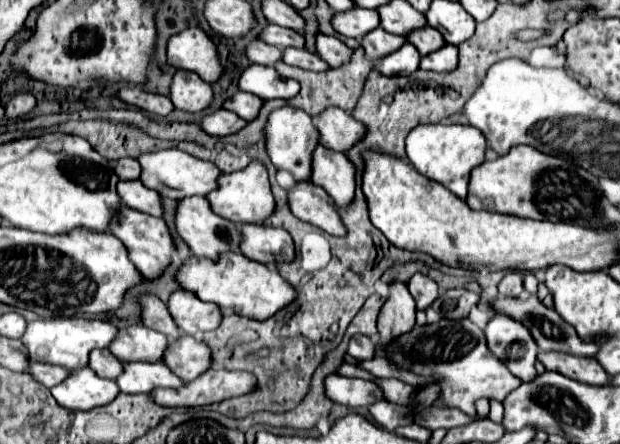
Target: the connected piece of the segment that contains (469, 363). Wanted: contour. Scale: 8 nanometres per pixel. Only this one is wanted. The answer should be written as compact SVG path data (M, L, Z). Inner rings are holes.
M469 318L441 320L437 324L415 326L413 332L399 336L383 350L377 348L377 356L379 354L393 358L399 366L409 368L417 374L441 376L439 384L443 388L443 402L447 406L459 408L470 417L477 414L475 402L479 398L495 398L503 402L507 394L521 384L521 380L513 376L497 356L491 356L483 330L477 328Z

